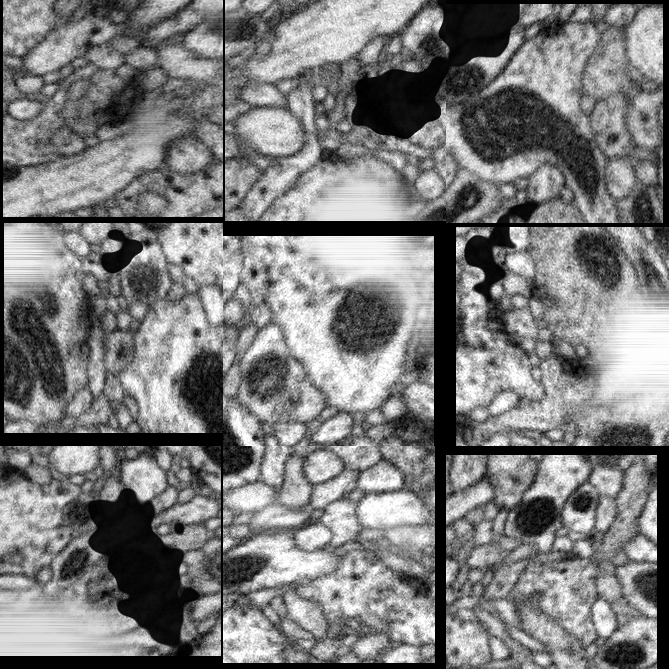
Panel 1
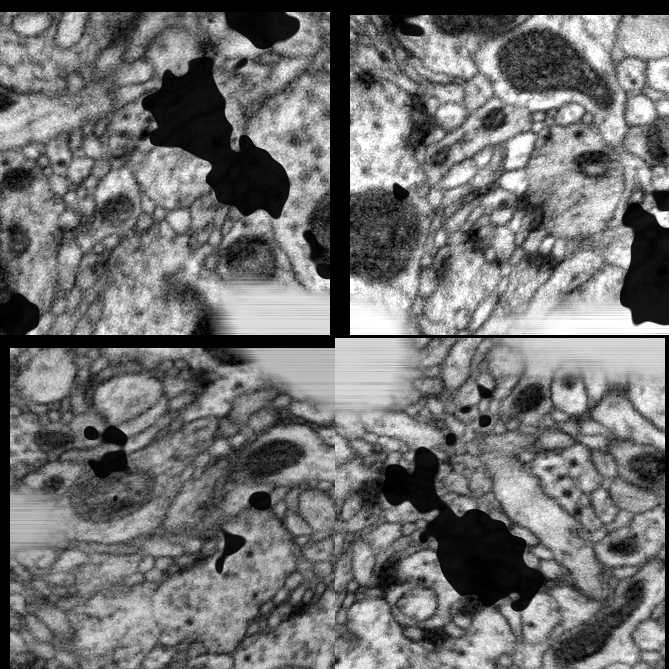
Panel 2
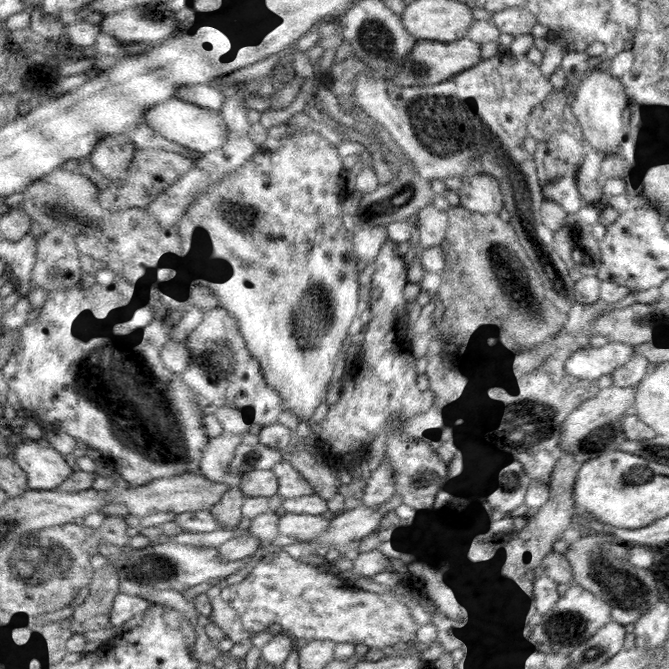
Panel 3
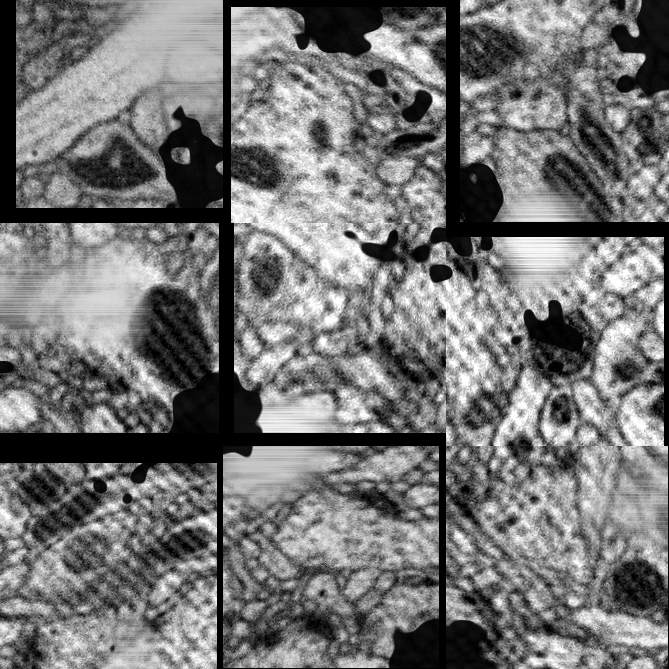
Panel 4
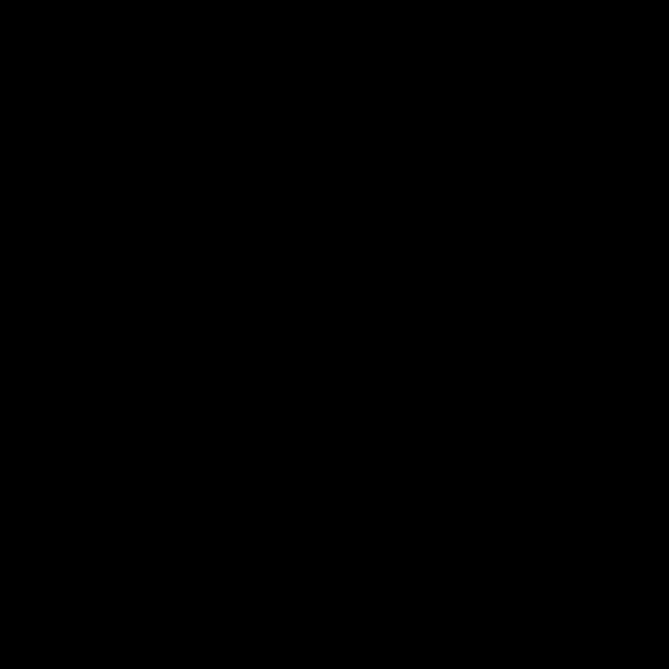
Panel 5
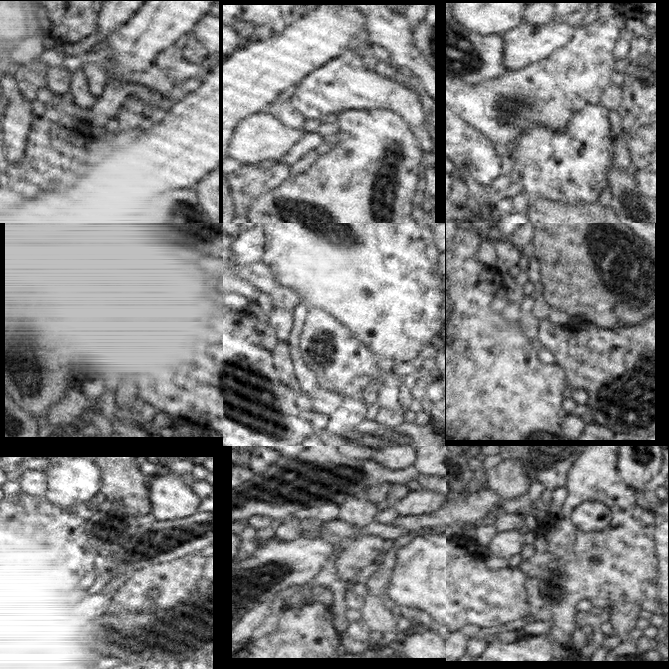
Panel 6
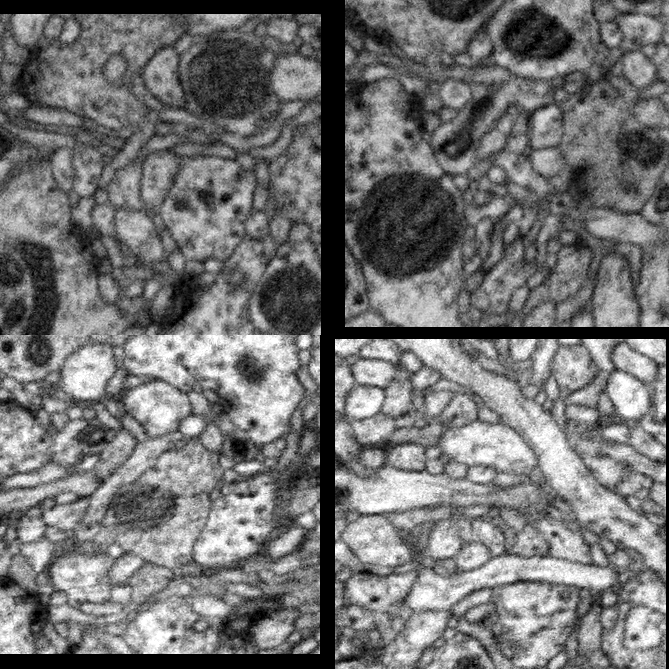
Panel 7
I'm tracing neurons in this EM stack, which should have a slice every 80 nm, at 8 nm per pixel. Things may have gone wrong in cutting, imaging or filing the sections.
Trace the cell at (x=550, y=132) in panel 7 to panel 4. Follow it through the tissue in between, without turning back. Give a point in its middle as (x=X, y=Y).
(x=477, y=148)

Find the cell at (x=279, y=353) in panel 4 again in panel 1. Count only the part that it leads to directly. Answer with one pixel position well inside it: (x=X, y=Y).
(x=278, y=452)

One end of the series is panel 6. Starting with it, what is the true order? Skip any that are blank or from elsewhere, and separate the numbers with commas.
6, 4, 3, 1, 2, 7

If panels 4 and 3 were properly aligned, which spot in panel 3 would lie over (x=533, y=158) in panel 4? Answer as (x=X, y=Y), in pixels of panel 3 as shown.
(x=478, y=248)

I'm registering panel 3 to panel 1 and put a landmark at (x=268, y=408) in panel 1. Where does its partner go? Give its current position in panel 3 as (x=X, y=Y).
(x=218, y=393)

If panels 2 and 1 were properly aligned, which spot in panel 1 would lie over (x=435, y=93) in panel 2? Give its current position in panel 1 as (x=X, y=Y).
(x=413, y=166)

